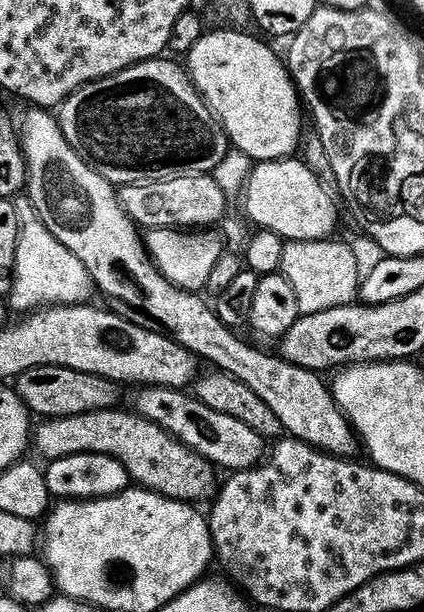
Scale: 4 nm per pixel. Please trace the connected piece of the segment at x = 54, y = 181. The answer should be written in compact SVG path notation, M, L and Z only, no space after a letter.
M26 108L22 119L17 119L16 129L26 166L24 194L30 198L34 213L40 216L48 232L52 232L52 236L56 236L56 240L60 240L60 244L64 244L64 248L68 248L68 252L72 252L72 256L76 256L76 260L84 264L84 268L90 274L91 283L97 289L99 286L112 301L122 305L120 310L125 317L135 322L137 326L165 332L176 344L182 345L184 349L194 354L196 359L203 363L210 362L206 364L248 384L248 388L252 388L252 392L256 392L256 396L260 396L260 400L264 400L264 404L268 404L268 408L276 412L283 431L289 437L299 438L314 449L325 450L326 453L335 456L353 455L350 453L354 450L354 442L356 446L354 427L347 422L346 415L335 406L323 375L292 364L277 353L264 354L256 347L249 346L244 339L234 335L236 333L231 327L221 322L209 305L206 307L201 293L182 290L168 281L146 253L139 227L118 201L118 191L114 183L100 176L100 172L96 172L75 152L72 144L68 144L57 117L49 109Z

